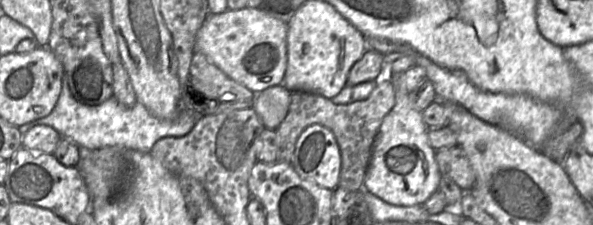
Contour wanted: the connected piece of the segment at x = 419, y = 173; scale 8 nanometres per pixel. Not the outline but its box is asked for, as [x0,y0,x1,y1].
[363,72,441,206]

